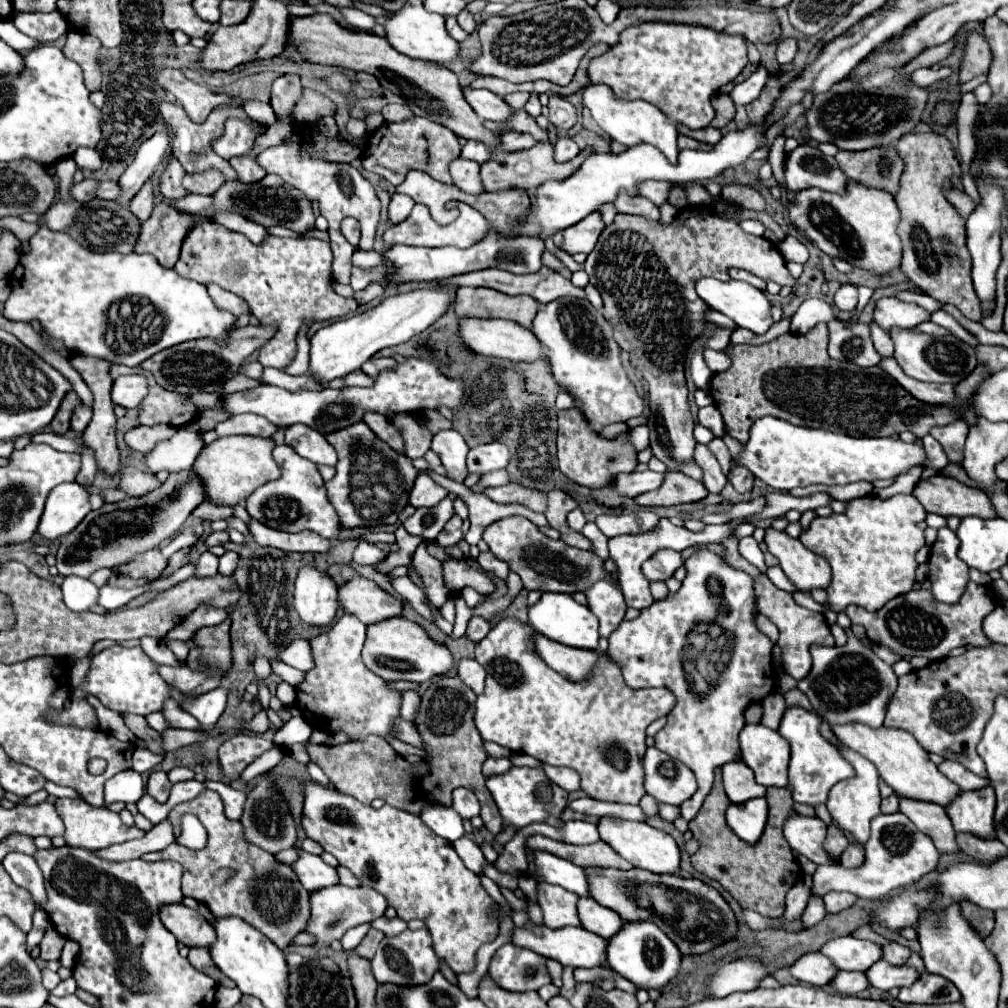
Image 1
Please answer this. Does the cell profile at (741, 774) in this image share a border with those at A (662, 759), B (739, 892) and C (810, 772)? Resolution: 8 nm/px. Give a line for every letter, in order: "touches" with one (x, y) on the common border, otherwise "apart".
A: apart
B: touches (723, 786)
C: apart

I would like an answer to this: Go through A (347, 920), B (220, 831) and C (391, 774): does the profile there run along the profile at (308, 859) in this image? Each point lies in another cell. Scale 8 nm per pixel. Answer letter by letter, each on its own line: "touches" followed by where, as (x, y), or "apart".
A: touches (323, 887)
B: touches (298, 878)
C: apart

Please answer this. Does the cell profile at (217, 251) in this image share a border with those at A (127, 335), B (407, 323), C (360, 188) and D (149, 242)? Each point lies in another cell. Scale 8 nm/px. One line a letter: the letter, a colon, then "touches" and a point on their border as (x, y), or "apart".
A: touches (188, 278)
B: touches (346, 317)
C: touches (332, 259)
D: touches (185, 235)

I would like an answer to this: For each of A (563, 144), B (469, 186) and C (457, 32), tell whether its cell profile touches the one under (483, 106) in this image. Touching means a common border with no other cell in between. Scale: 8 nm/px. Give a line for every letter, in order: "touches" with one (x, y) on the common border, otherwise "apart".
A: apart
B: apart
C: apart

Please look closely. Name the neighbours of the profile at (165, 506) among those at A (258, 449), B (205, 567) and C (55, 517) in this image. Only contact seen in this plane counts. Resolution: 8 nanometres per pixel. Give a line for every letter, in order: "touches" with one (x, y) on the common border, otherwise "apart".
A: touches (201, 480)
B: apart
C: touches (77, 525)

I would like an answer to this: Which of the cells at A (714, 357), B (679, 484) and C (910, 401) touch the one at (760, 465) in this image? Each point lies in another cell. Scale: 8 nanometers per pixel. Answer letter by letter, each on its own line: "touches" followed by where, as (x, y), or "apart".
A: apart
B: apart
C: touches (815, 428)

